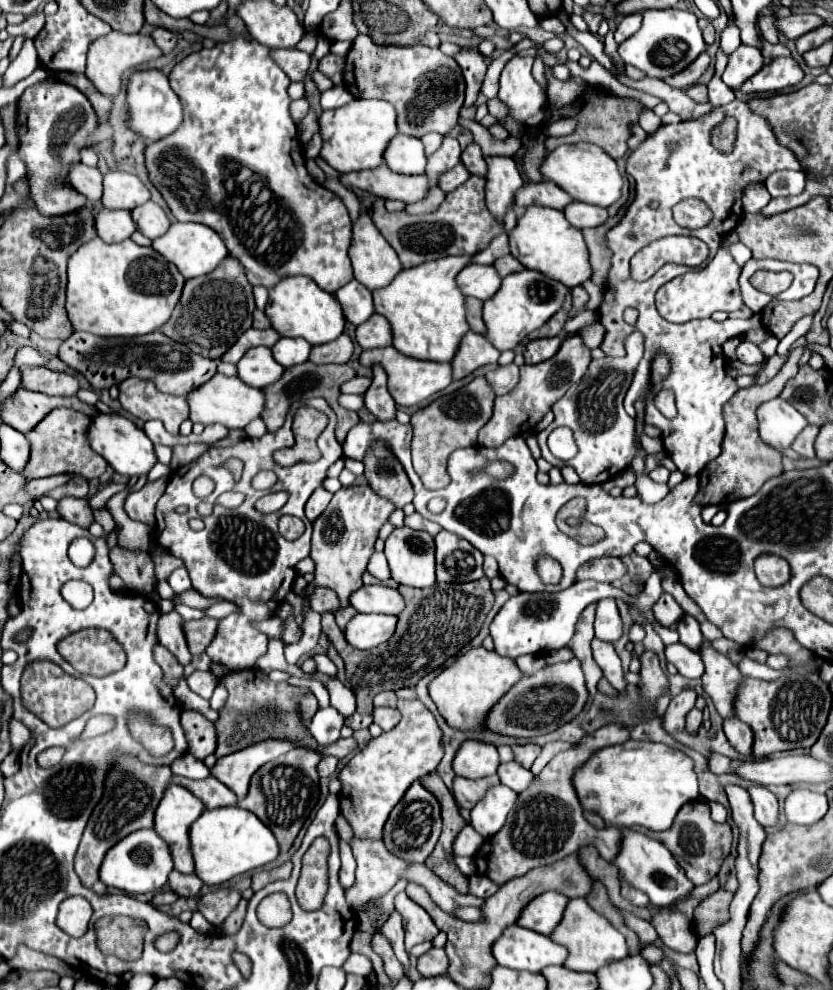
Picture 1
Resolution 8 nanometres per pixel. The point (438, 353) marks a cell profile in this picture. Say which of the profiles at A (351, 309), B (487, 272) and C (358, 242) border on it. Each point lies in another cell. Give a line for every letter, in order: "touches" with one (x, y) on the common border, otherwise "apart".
A: touches (373, 302)
B: touches (457, 281)
C: touches (390, 282)

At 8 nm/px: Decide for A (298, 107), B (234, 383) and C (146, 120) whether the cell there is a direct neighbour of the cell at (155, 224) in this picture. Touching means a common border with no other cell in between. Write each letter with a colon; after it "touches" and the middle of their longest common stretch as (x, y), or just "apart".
A: apart
B: apart
C: apart

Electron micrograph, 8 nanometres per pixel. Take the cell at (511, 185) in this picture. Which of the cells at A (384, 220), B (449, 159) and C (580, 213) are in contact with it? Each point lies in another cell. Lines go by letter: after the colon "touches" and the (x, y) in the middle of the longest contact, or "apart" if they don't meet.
A: touches (487, 207)
B: apart
C: apart

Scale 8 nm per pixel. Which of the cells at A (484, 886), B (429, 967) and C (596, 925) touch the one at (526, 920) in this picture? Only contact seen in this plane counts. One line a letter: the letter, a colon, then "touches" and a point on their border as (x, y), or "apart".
A: apart
B: apart
C: touches (561, 919)

